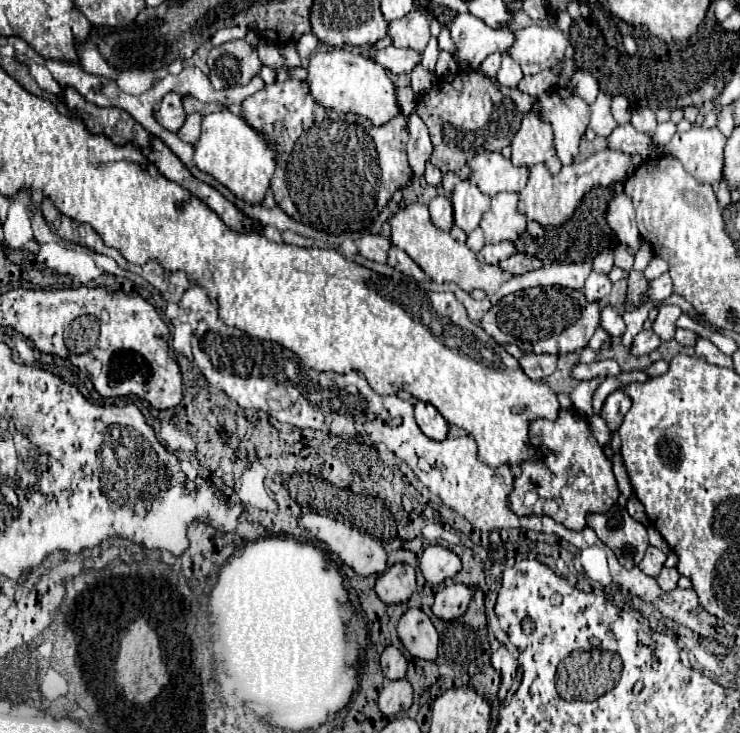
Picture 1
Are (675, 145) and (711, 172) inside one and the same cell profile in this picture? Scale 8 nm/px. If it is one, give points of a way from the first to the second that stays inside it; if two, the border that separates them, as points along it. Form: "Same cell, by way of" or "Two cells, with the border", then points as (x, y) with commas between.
Same cell, by way of (702, 165)

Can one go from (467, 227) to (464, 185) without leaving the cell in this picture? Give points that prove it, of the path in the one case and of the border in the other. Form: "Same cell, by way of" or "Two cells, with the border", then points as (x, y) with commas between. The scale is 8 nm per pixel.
Same cell, by way of (459, 218)

